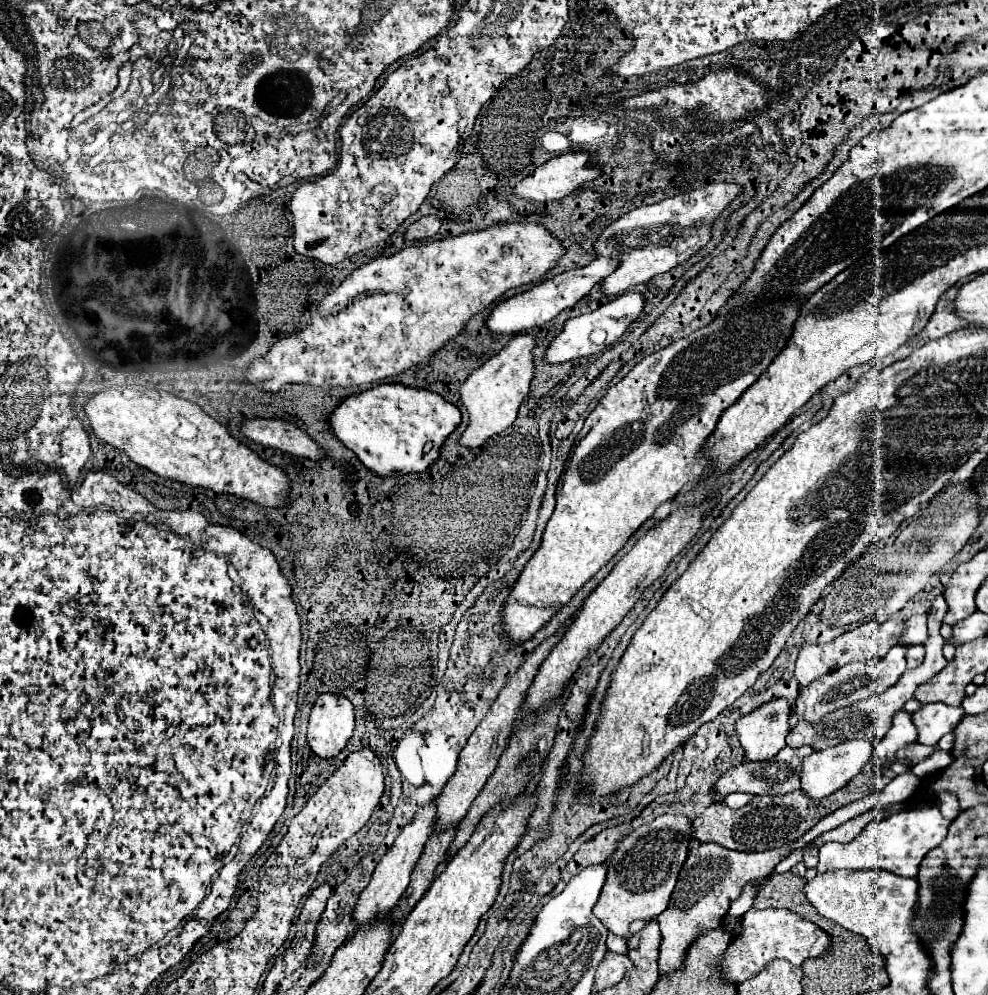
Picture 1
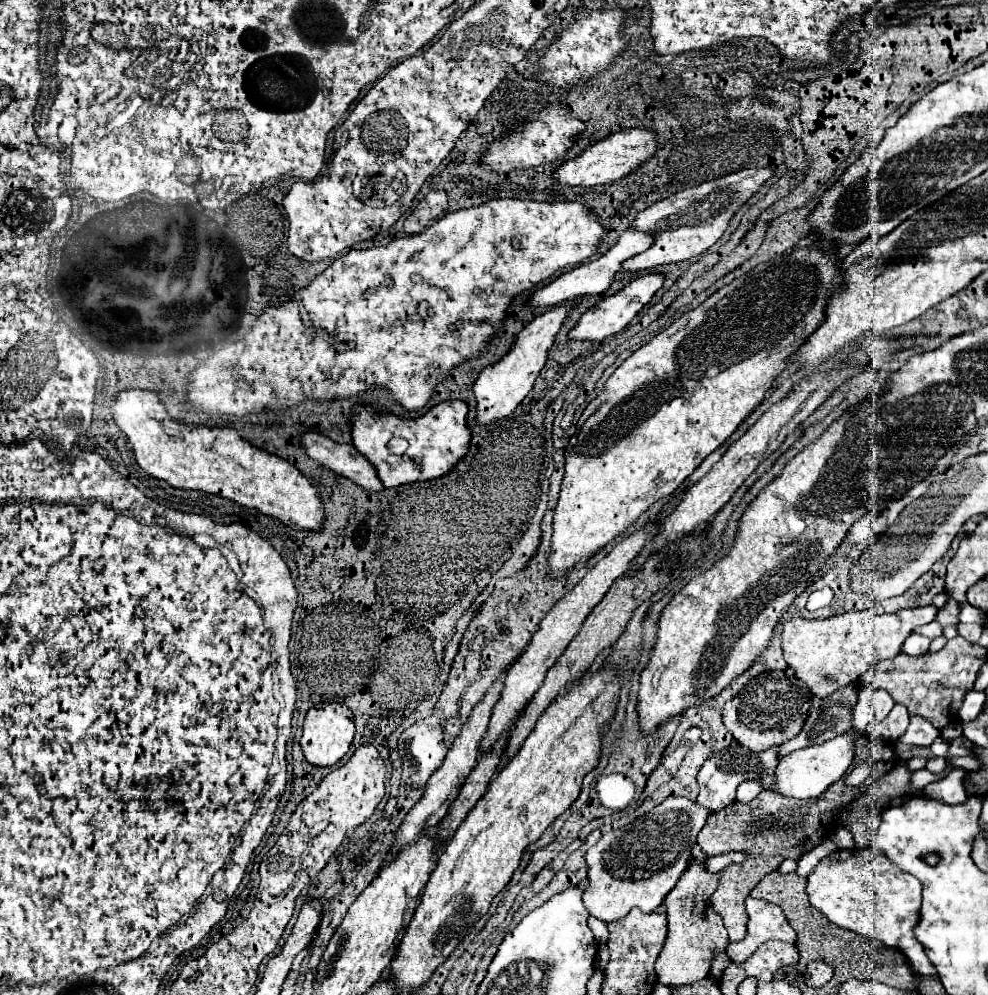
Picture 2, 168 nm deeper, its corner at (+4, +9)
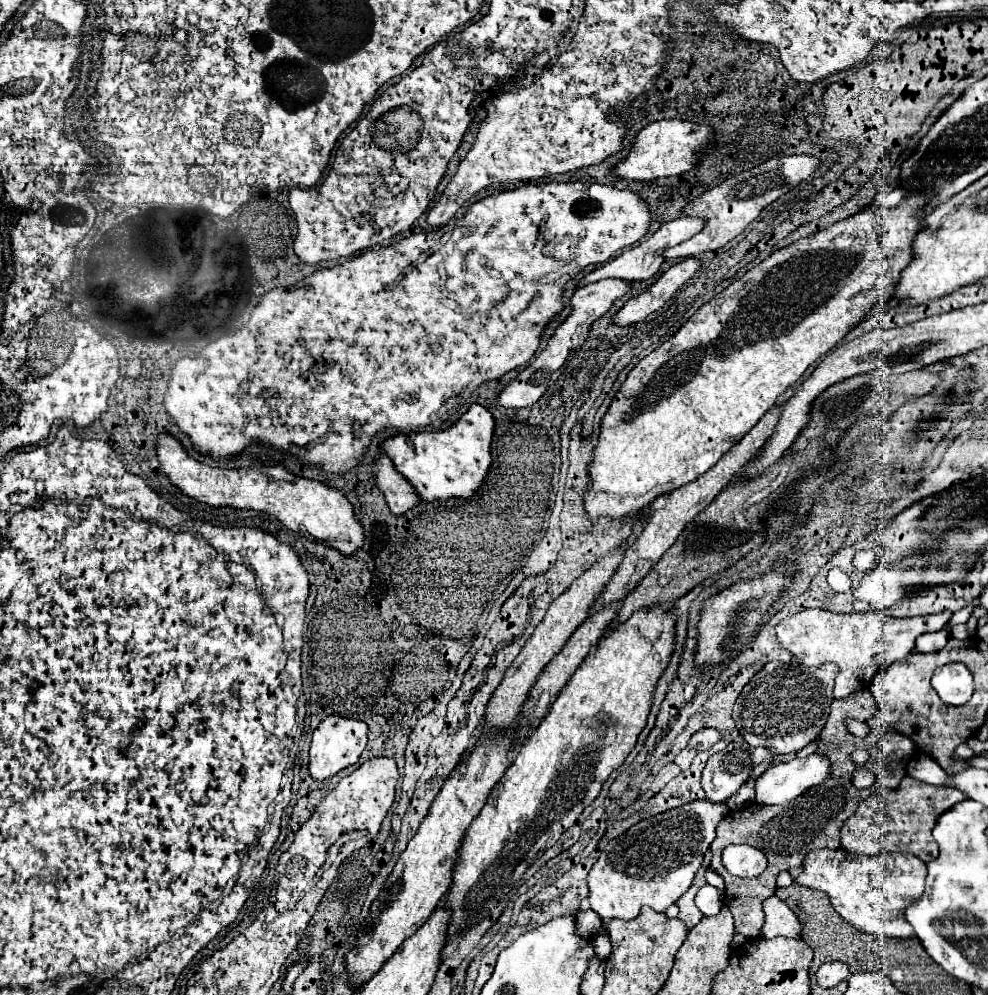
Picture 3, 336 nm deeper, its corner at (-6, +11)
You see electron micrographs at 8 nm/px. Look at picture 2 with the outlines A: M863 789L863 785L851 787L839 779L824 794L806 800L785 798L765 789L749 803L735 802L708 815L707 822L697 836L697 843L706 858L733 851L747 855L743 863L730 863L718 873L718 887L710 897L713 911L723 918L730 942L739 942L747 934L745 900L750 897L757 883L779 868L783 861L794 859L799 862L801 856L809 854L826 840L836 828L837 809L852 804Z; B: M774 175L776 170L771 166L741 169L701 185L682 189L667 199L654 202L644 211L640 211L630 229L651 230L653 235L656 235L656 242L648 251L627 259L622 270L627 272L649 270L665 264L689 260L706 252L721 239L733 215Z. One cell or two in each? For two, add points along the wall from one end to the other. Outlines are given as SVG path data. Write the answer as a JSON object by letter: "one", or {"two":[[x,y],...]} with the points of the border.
{"A":"one","B":"one"}

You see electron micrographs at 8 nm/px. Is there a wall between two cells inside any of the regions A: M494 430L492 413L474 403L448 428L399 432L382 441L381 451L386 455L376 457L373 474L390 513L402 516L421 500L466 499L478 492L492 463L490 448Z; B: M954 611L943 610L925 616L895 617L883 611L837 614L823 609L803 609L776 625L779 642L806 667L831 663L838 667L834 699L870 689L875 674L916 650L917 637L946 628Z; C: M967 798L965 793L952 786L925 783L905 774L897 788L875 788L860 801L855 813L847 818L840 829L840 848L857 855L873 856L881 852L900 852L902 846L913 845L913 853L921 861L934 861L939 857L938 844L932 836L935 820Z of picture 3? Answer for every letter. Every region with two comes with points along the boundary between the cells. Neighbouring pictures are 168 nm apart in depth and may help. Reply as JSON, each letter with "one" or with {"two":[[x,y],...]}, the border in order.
{"A":{"two":[[386,453],[394,464],[394,468],[414,488],[420,500]]},"B":"one","C":"one"}

